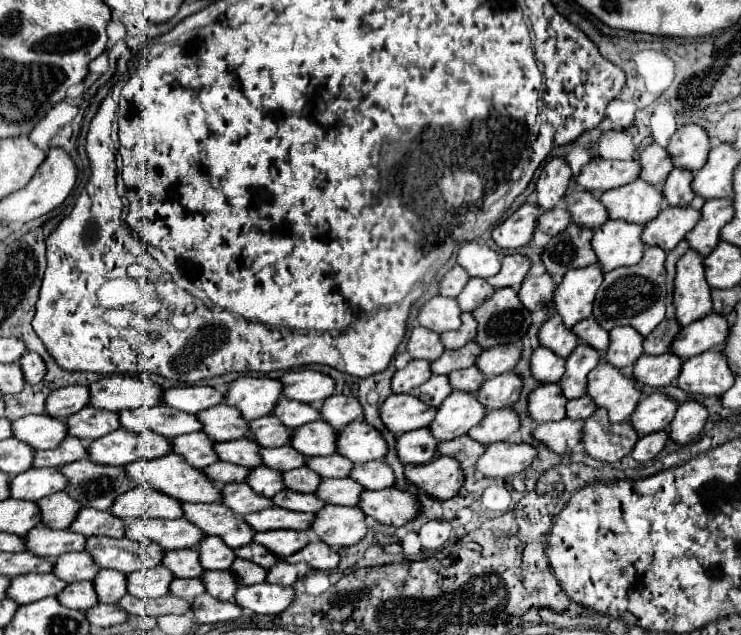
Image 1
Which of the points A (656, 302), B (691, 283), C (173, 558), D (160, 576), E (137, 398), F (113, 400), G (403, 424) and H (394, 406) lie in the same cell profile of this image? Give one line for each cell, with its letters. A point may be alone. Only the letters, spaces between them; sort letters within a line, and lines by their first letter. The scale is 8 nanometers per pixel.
A
B
C
D
E F
G H

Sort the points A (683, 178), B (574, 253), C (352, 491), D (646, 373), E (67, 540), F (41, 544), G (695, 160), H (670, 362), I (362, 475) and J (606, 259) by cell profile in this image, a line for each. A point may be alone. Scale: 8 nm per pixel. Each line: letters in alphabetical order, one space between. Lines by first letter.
A
B
C
D H
E F
G
I
J

